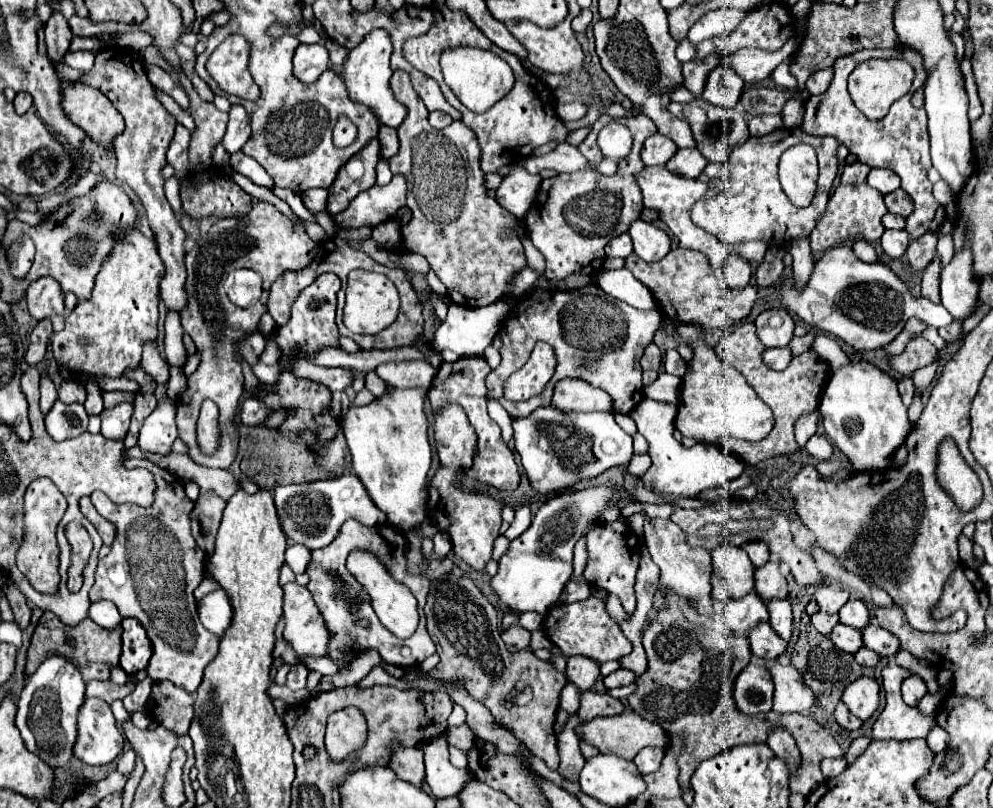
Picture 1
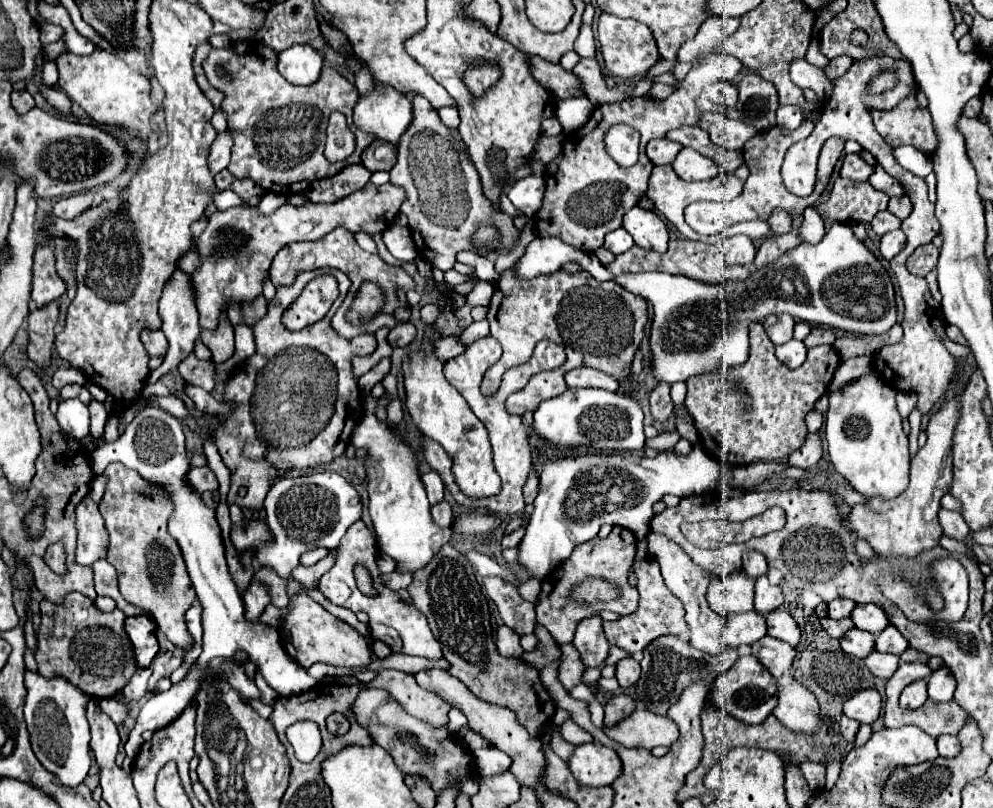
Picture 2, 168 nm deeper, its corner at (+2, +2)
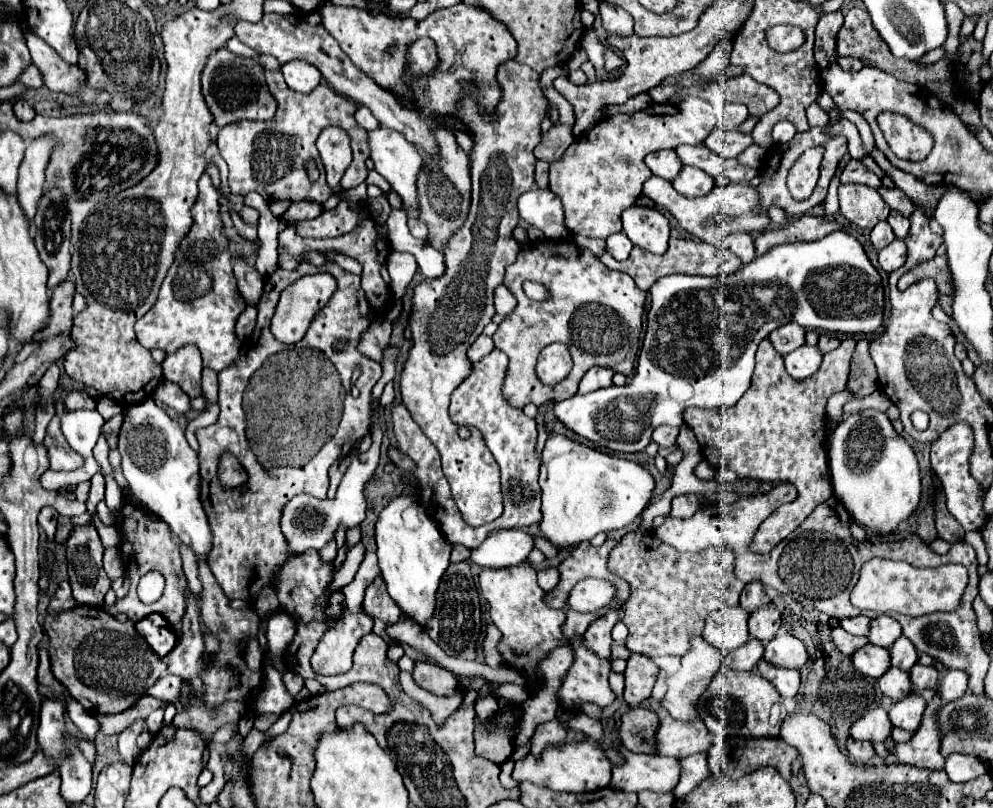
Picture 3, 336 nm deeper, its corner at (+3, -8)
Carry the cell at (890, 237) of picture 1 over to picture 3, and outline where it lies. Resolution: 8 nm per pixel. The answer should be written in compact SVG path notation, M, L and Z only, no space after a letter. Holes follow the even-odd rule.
M894 240L886 248L882 248L880 254L878 254L878 262L880 262L880 268L888 274L898 270L900 266L904 266L904 262L906 262L906 244L904 244L904 240Z

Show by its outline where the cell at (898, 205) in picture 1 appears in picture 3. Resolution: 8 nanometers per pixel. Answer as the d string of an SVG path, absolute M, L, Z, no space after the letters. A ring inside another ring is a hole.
M892 210L892 214L888 216L888 224L892 226L896 238L900 238L900 240L906 238L906 234L908 234L908 230L910 230L910 222L908 222L908 218L904 218L900 212Z

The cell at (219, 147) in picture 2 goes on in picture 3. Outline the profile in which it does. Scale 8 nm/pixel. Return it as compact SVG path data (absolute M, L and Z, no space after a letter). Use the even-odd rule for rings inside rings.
M208 174L198 182L200 194L192 206L192 228L182 238L174 262L162 282L156 304L134 324L136 338L144 348L162 348L168 354L184 344L196 344L202 352L206 368L220 372L232 366L240 356L240 340L234 332L238 316L244 312L246 302L238 294L236 278L232 272L232 254L220 218L218 190Z

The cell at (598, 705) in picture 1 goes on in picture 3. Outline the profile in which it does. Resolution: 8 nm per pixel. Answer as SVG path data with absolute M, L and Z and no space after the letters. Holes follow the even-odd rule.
M632 708L622 714L620 724L620 738L622 746L630 752L642 752L656 756L656 730L658 730L658 716L646 708Z

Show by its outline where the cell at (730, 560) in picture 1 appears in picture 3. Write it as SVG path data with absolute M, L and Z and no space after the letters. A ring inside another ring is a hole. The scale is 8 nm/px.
M734 606L734 608L724 608L718 610L716 614L708 614L706 626L704 626L704 640L718 648L722 656L728 652L740 648L742 644L748 642L748 612L744 608Z

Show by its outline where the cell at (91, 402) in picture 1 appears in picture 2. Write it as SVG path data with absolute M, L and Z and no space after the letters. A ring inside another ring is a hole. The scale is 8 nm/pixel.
M89 402L89 412L91 412L91 436L101 436L103 426L107 420L107 410L101 402Z

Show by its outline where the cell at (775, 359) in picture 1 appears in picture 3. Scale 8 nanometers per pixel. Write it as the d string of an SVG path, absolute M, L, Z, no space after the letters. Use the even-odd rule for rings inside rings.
M804 344L798 350L784 356L784 364L786 364L786 370L792 378L802 380L802 378L808 378L814 372L818 372L818 368L822 364L822 356L824 354L816 346Z

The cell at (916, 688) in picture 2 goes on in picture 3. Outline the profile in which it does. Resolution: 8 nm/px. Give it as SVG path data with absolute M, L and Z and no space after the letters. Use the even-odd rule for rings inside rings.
M910 694L908 698L904 698L892 706L890 720L896 728L916 732L920 722L922 722L924 708L926 708L926 700L918 694Z

